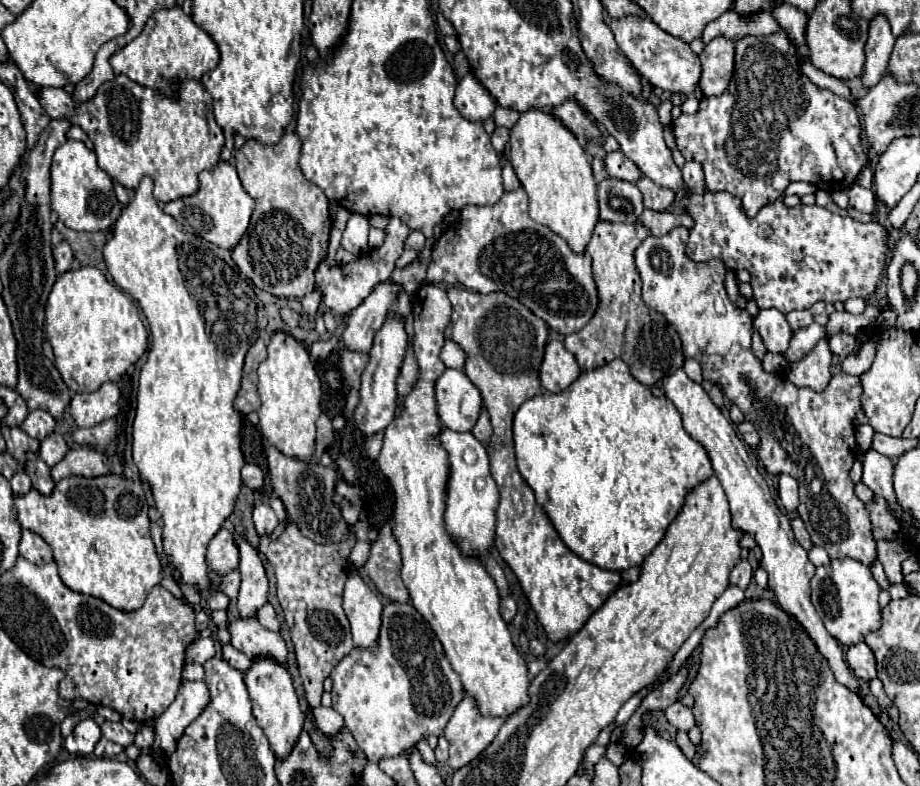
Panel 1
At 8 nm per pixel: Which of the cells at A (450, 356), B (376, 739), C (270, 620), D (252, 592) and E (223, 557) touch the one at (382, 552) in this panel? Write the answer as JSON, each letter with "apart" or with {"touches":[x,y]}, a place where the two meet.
{"A":"apart","B":{"touches":[397,602]},"C":"apart","D":"apart","E":"apart"}

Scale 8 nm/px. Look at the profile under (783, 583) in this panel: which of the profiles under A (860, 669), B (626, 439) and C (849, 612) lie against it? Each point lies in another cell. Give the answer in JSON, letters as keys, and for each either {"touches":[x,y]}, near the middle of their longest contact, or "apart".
{"A":{"touches":[848,664]},"B":{"touches":[688,433]},"C":{"touches":[818,613]}}

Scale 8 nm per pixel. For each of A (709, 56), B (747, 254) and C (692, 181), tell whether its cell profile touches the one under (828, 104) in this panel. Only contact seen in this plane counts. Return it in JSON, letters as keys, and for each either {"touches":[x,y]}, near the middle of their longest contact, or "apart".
{"A":{"touches":[730,78]},"B":{"touches":[741,203]},"C":{"touches":[702,171]}}

